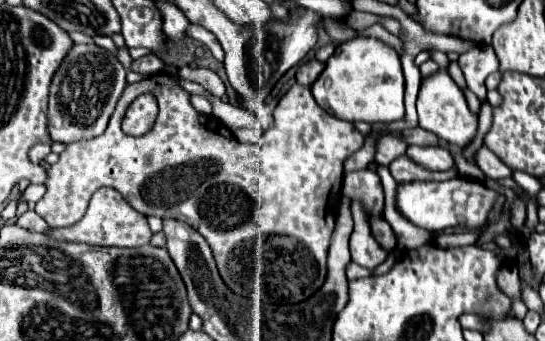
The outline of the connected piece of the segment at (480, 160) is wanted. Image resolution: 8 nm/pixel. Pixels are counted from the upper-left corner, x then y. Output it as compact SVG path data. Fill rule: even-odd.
M479 148L475 152L475 162L483 170L483 174L487 178L493 178L493 180L497 180L497 178L511 178L511 174L513 174L511 168L507 168L495 154L491 154L489 148Z

